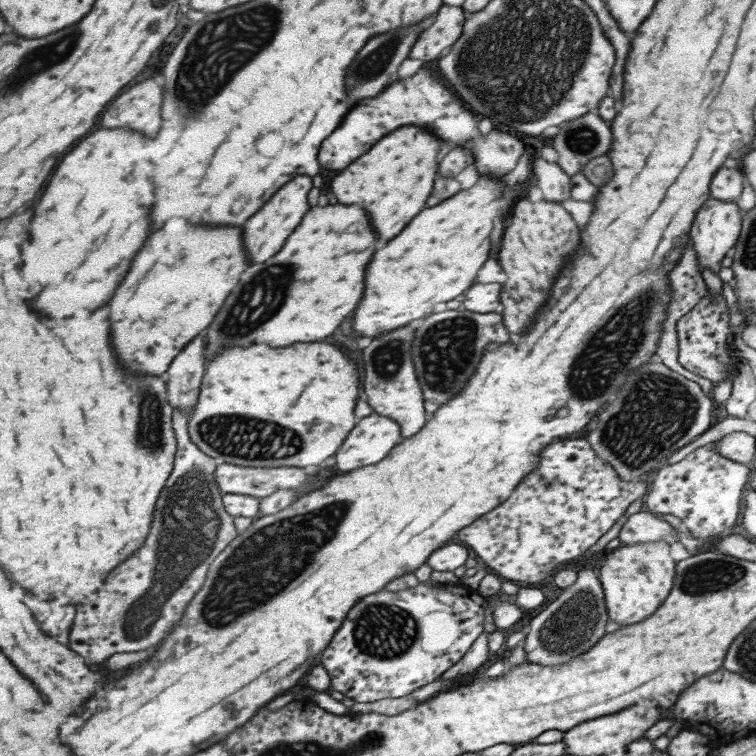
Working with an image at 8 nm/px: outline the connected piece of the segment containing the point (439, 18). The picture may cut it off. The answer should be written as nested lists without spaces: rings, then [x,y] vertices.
[[[441,6],[435,14],[435,20],[427,30],[423,30],[413,44],[409,58],[411,60],[435,60],[445,48],[449,48],[461,34],[463,9],[455,6]]]

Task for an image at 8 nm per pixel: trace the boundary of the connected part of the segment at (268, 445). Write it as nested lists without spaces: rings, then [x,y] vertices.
[[[307,342],[307,344],[291,344],[287,348],[267,348],[265,344],[259,346],[247,346],[247,348],[225,348],[221,350],[205,368],[201,386],[199,386],[199,400],[188,416],[187,434],[191,438],[191,442],[205,452],[207,456],[215,458],[215,462],[251,468],[277,468],[279,466],[295,466],[295,468],[306,469],[307,466],[315,466],[321,464],[325,458],[331,459],[331,454],[339,448],[341,440],[347,436],[347,432],[355,426],[355,416],[353,416],[353,408],[357,402],[357,390],[359,390],[359,374],[357,374],[357,366],[355,360],[343,356],[335,346],[331,344],[323,344],[323,342]]]

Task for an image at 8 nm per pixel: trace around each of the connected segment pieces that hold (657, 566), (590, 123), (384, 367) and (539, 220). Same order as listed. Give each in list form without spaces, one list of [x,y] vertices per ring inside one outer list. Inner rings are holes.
[[[669,541],[619,545],[608,553],[599,568],[599,582],[603,590],[606,614],[609,621],[620,626],[643,620],[649,616],[669,594],[675,576],[675,561],[669,556]]]
[[[587,112],[575,120],[563,122],[557,134],[551,137],[551,146],[559,156],[559,168],[572,176],[581,170],[587,160],[605,154],[609,140],[611,134],[603,120]]]
[[[403,326],[399,330],[391,330],[375,340],[361,352],[363,354],[363,390],[367,396],[367,404],[378,416],[389,418],[399,426],[401,438],[415,434],[425,424],[423,397],[417,376],[413,372],[411,362],[411,338],[413,330]]]
[[[519,198],[513,204],[509,222],[501,236],[501,248],[497,252],[501,272],[507,276],[499,291],[499,302],[503,306],[500,312],[503,326],[509,332],[519,334],[523,328],[527,328],[531,316],[547,298],[549,286],[557,276],[563,258],[573,252],[577,240],[577,226],[561,204],[545,199],[530,202],[525,198]]]

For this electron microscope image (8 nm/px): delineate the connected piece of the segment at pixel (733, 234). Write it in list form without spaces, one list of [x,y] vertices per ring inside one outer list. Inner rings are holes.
[[[707,198],[695,214],[688,235],[697,256],[699,271],[707,268],[713,274],[719,274],[719,268],[721,268],[719,262],[726,253],[731,251],[740,234],[741,218],[738,212],[735,202],[721,202],[715,198]]]

